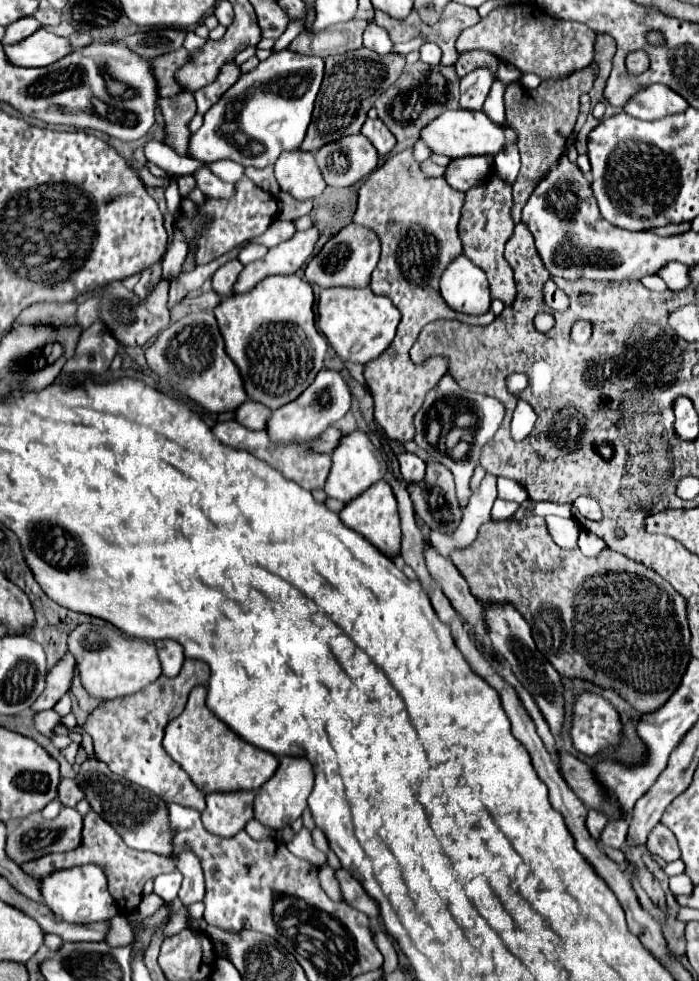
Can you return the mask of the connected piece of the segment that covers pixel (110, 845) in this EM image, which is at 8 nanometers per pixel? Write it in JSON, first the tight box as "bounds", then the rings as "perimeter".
{"bounds":[21,811,175,915],"perimeter":[[[89,811],[83,817],[83,843],[81,843],[81,847],[67,851],[67,853],[45,855],[45,857],[33,859],[31,863],[21,863],[21,869],[35,879],[43,879],[45,875],[53,873],[55,869],[65,869],[65,867],[85,865],[85,863],[101,863],[109,869],[109,893],[115,899],[115,903],[123,915],[131,915],[133,907],[137,907],[141,903],[143,885],[149,877],[157,877],[159,873],[171,873],[175,867],[173,857],[129,849],[107,821],[103,821],[95,811]]]}

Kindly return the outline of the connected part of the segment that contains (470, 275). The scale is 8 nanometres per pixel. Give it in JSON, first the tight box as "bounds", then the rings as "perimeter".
{"bounds":[441,255,491,315],"perimeter":[[[465,255],[455,257],[443,271],[441,295],[459,313],[483,315],[491,305],[487,277]]]}

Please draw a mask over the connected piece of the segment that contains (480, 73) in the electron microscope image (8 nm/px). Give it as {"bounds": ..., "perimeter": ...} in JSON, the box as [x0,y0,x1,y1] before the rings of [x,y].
{"bounds":[461,67,493,109],"perimeter":[[[477,67],[461,79],[461,109],[481,109],[483,101],[493,85],[493,71],[489,67]]]}

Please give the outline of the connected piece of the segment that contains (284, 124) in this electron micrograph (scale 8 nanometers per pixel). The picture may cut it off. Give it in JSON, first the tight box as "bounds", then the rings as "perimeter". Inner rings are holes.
{"bounds":[189,51,323,169],"perimeter":[[[293,51],[271,53],[255,69],[241,73],[241,77],[223,93],[223,97],[205,113],[205,121],[189,141],[189,157],[203,163],[231,159],[243,167],[263,169],[273,165],[283,151],[299,151],[307,127],[311,123],[311,111],[323,79],[323,59],[299,55]],[[237,123],[237,131],[263,143],[265,151],[259,155],[247,155],[241,145],[233,141],[233,133],[227,135],[227,127]]]}

